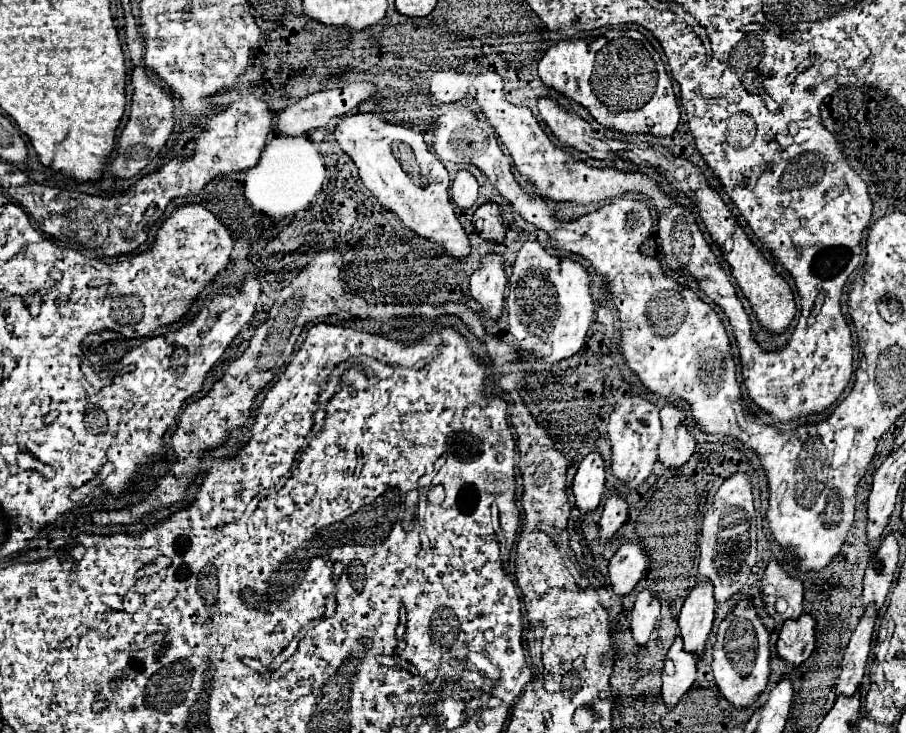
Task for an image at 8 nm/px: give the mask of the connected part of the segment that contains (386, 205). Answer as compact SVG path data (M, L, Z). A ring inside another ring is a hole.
M359 113L343 119L343 125L335 129L335 137L357 165L363 185L377 197L385 211L395 213L397 219L419 237L437 243L449 257L463 261L471 255L469 237L447 197L449 173L429 151L423 135L403 125L389 125L373 113Z

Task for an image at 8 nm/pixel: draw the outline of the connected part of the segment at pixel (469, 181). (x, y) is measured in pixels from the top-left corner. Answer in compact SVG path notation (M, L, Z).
M459 171L451 185L451 199L459 209L469 209L477 201L479 183L469 171Z

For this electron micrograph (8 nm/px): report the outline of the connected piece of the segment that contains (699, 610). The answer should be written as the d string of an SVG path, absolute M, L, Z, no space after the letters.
M701 583L689 593L679 615L679 637L683 639L683 645L689 653L703 657L713 627L713 619L715 619L713 589L711 583Z

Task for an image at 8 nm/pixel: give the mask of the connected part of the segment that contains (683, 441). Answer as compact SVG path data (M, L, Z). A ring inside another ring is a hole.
M667 405L661 409L659 415L663 427L663 435L657 445L659 461L665 469L675 471L691 459L695 451L695 441L689 435L689 427L685 425L685 413L681 409L677 409L675 405Z

